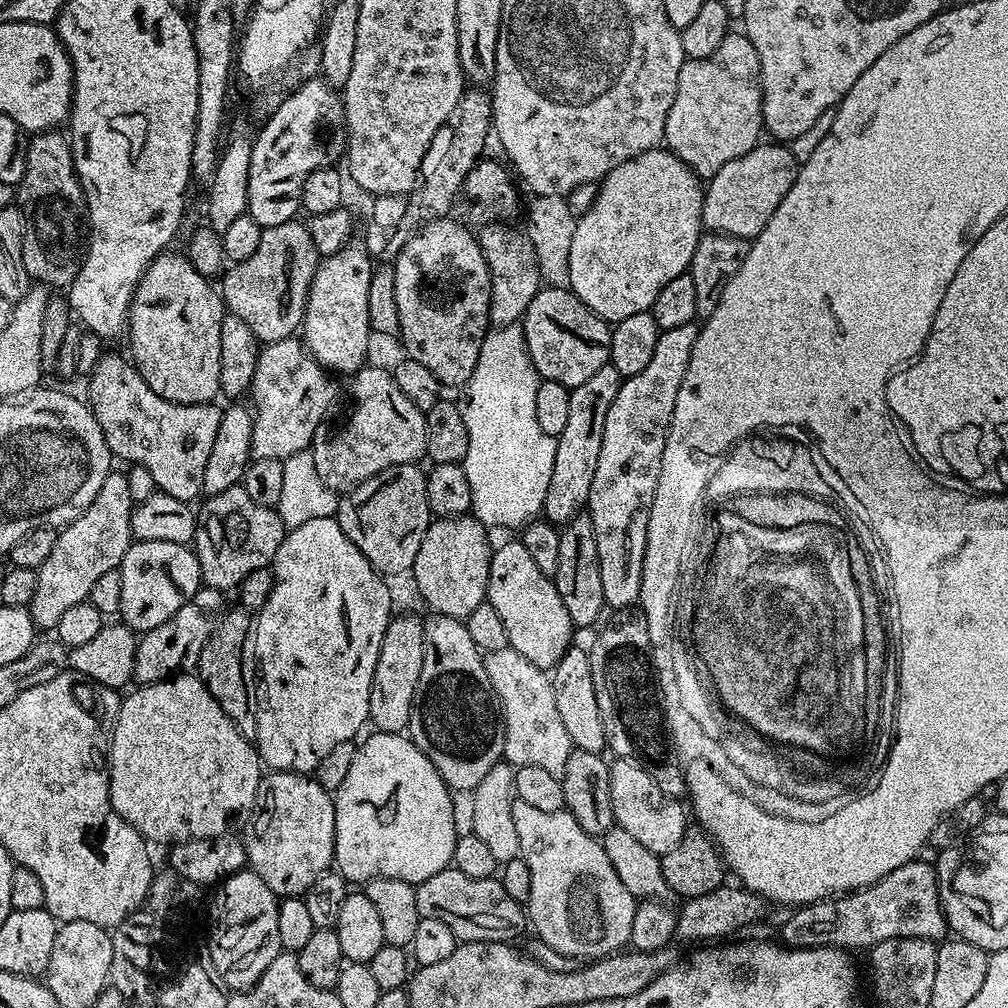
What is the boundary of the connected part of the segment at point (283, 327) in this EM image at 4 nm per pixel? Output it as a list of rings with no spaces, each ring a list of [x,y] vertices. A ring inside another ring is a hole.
[[[294,219],[282,222],[282,226],[263,229],[258,238],[258,250],[254,250],[250,258],[235,261],[223,273],[225,309],[242,318],[242,322],[254,330],[261,345],[273,344],[293,335],[303,325],[308,291],[321,259],[314,246],[314,238],[310,238],[307,223]]]

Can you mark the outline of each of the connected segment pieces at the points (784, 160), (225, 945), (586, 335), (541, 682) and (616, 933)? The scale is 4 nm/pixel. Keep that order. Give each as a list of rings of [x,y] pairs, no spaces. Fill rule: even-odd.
[[[780,142],[757,144],[742,154],[742,158],[726,162],[726,166],[722,166],[722,170],[707,181],[702,206],[703,227],[709,232],[725,232],[751,241],[766,226],[766,222],[770,222],[774,210],[778,210],[799,173],[800,164],[791,147]]]
[[[241,870],[219,881],[215,889],[216,897],[211,897],[210,912],[216,925],[208,936],[206,951],[220,975],[220,982],[228,990],[243,990],[254,986],[258,978],[278,958],[282,951],[278,938],[278,906],[280,900],[251,870]]]
[[[567,286],[541,287],[524,312],[522,327],[536,371],[541,377],[559,380],[569,386],[586,382],[586,378],[605,363],[612,337],[609,321],[594,314],[594,310],[590,310],[590,306],[579,300]],[[576,343],[580,343],[580,348]]]
[[[510,647],[485,652],[483,658],[486,674],[490,674],[490,682],[504,711],[503,759],[516,768],[542,766],[542,770],[550,770],[550,774],[560,776],[573,747],[554,703],[551,675]]]
[[[513,799],[512,809],[520,839],[520,856],[526,866],[530,866],[530,898],[526,902],[526,916],[531,927],[532,924],[536,927],[535,935],[546,946],[558,950],[558,954],[576,962],[591,962],[621,951],[628,944],[638,901],[626,886],[622,886],[614,866],[610,866],[610,858],[606,858],[603,843],[586,834],[586,830],[582,830],[566,810],[549,814],[517,799]]]

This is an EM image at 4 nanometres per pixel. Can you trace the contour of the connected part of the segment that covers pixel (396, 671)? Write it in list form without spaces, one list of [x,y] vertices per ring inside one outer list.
[[[393,615],[382,638],[382,650],[378,650],[378,666],[374,670],[374,682],[370,690],[368,719],[373,725],[376,723],[377,733],[400,734],[407,729],[414,702],[414,690],[418,690],[418,674],[422,674],[422,666],[425,663],[423,619],[419,615]]]

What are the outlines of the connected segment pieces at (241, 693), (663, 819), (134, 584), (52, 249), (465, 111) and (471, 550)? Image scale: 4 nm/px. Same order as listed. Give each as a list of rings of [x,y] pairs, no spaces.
[[[229,607],[221,615],[220,621],[216,623],[214,634],[202,646],[198,675],[200,681],[214,694],[214,702],[222,706],[226,718],[238,726],[238,730],[247,740],[255,741],[256,738],[256,713],[254,711],[254,700],[250,695],[250,688],[244,685],[244,644],[249,643],[250,633],[254,628],[254,620],[251,615],[247,616],[240,608]]]
[[[636,754],[617,756],[611,761],[610,806],[615,827],[626,830],[646,850],[655,856],[664,856],[677,842],[682,842],[682,834],[690,827],[690,816],[680,805],[679,799],[668,796],[660,789],[660,784],[651,771],[644,769],[645,761]]]
[[[136,540],[126,550],[118,571],[122,578],[122,602],[118,616],[124,625],[137,634],[154,630],[154,626],[162,626],[166,618],[174,618],[174,614],[178,614],[178,610],[186,606],[186,602],[190,602],[190,598],[194,598],[194,594],[202,586],[198,558],[187,544]]]
[[[60,130],[37,132],[27,141],[24,152],[24,177],[18,186],[18,207],[24,213],[25,238],[22,246],[22,262],[33,281],[52,290],[67,289],[74,282],[78,270],[84,264],[84,254],[88,251],[90,225],[88,203],[80,180],[76,177],[76,167],[72,161],[72,149],[65,133]]]
[[[465,90],[460,95],[454,114],[441,126],[438,134],[434,134],[422,158],[420,177],[416,179],[416,185],[406,197],[406,210],[402,214],[402,222],[398,222],[398,226],[391,229],[389,236],[392,237],[384,248],[389,258],[401,255],[408,240],[421,228],[449,215],[448,211],[451,210],[456,195],[461,195],[470,170],[475,164],[479,164],[485,155],[484,147],[487,146],[488,136],[490,140],[492,131],[492,102],[489,95],[482,90]]]
[[[445,516],[433,519],[426,530],[426,538],[422,538],[422,546],[418,546],[418,558],[414,558],[410,569],[410,577],[416,583],[420,596],[429,604],[429,609],[438,614],[466,618],[474,606],[485,603],[488,595],[488,575],[492,561],[493,545],[488,545],[489,529],[485,528],[475,516]]]

